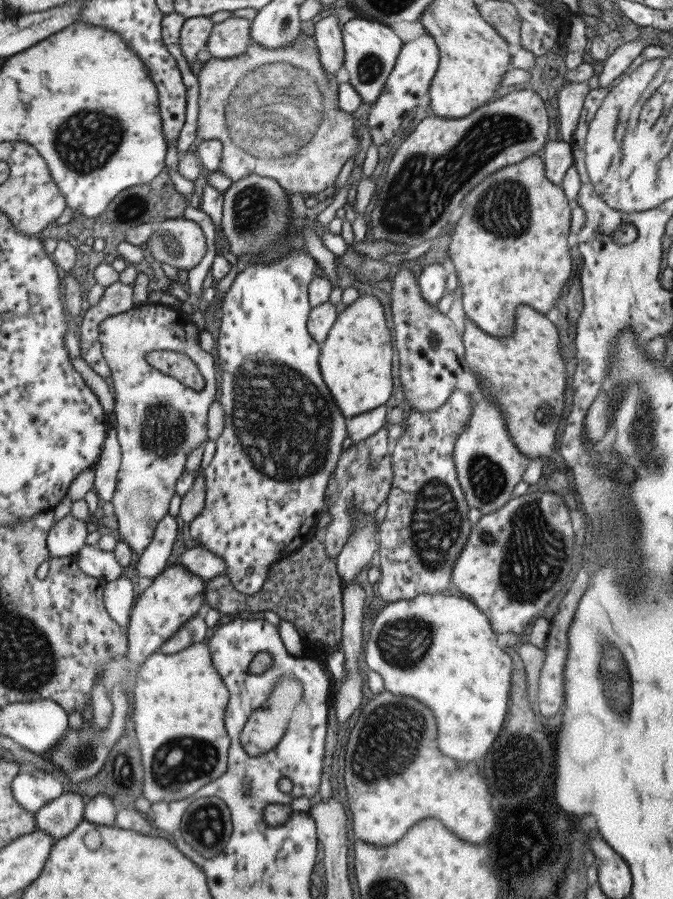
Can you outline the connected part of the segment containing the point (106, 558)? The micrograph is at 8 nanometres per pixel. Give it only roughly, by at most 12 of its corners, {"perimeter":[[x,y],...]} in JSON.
{"perimeter":[[82,546],[76,558],[88,576],[114,581],[124,567],[114,552]]}

